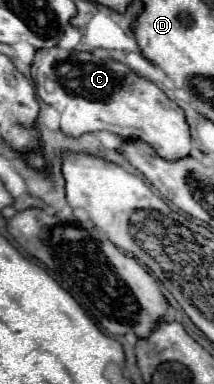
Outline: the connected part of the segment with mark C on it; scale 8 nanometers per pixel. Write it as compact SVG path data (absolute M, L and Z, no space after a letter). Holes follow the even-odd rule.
M50 48L44 52L36 54L36 92L38 96L54 106L60 112L60 128L66 136L72 138L80 138L82 134L88 132L112 132L116 136L120 136L122 140L140 140L150 144L156 154L164 160L182 160L186 156L190 156L192 152L192 134L190 134L190 126L186 122L186 114L184 110L172 102L164 90L160 90L154 82L138 76L136 72L132 72L126 64L116 62L112 58L98 58L92 52L78 52L78 50L62 50L62 48ZM64 64L70 64L70 72L60 72L60 68Z

